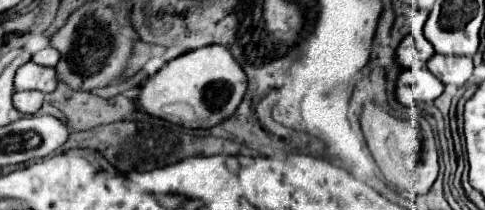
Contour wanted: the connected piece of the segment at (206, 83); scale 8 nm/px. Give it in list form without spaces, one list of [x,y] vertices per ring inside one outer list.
[[[210,45],[210,47],[200,47],[194,51],[188,51],[176,59],[168,61],[160,71],[150,75],[140,85],[140,95],[134,99],[134,103],[136,103],[138,111],[148,113],[152,117],[160,117],[174,125],[180,125],[186,129],[210,129],[234,115],[244,93],[246,93],[246,75],[242,73],[242,67],[234,61],[234,57],[230,55],[228,49],[222,49],[220,45]]]

